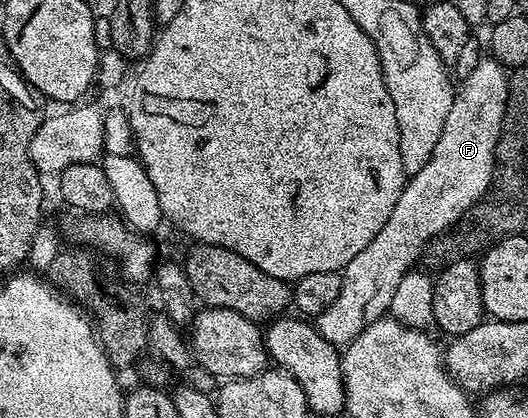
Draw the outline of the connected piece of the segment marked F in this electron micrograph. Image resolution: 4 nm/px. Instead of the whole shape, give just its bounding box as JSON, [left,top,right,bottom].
[317,55,508,347]

